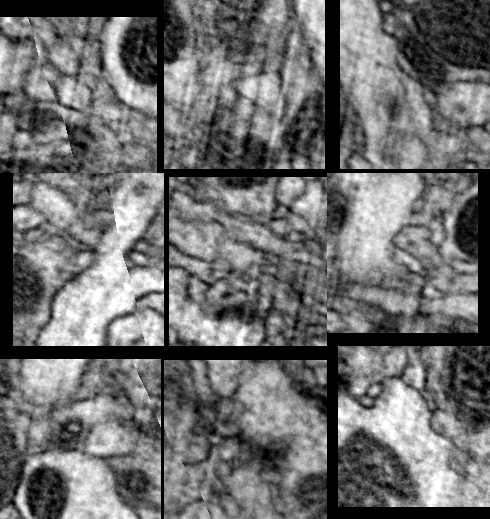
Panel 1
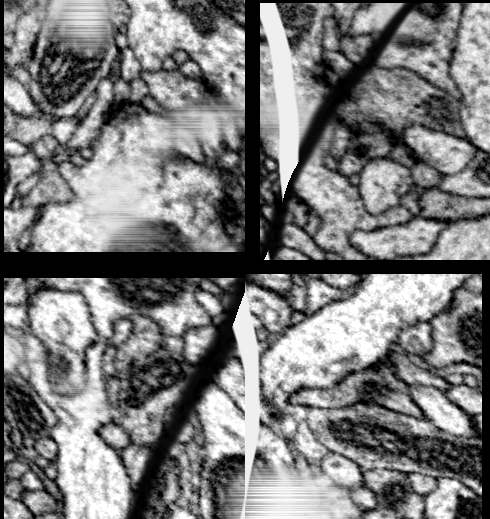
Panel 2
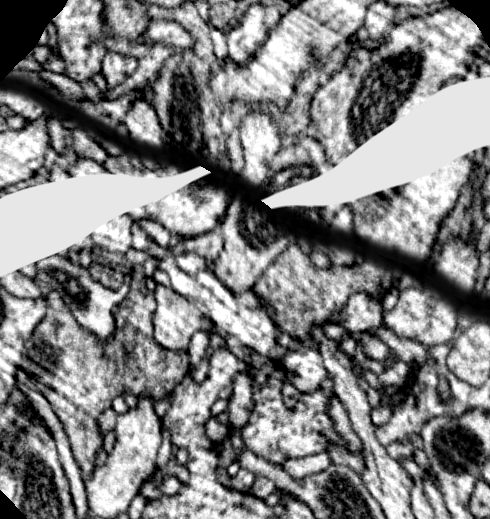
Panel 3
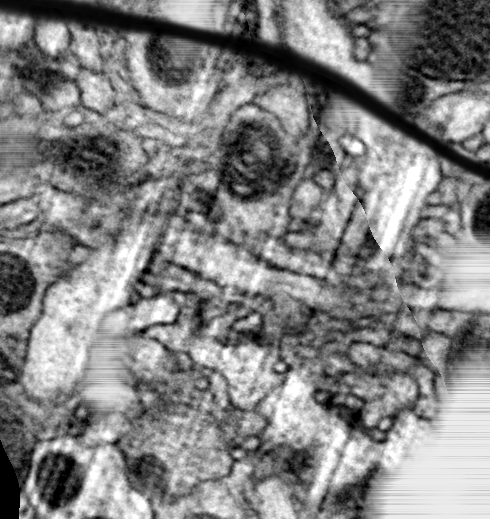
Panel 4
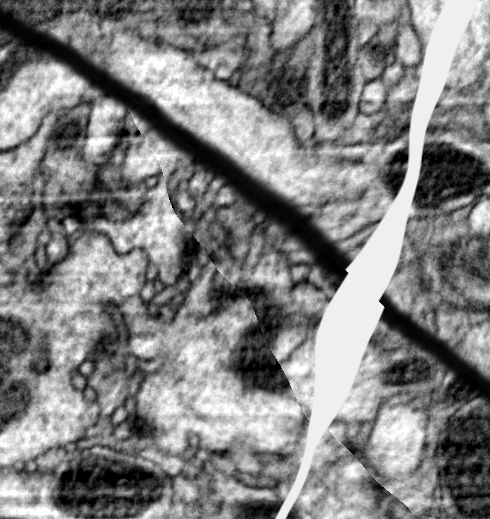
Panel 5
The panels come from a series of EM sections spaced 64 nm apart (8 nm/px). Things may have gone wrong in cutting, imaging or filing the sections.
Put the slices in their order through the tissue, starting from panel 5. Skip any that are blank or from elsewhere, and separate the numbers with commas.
5, 2, 1, 4, 3

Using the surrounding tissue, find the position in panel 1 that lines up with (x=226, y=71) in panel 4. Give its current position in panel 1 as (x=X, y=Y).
(x=205, y=53)

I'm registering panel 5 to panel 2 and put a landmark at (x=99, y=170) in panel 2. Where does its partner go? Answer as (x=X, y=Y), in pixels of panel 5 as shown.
(x=207, y=422)

